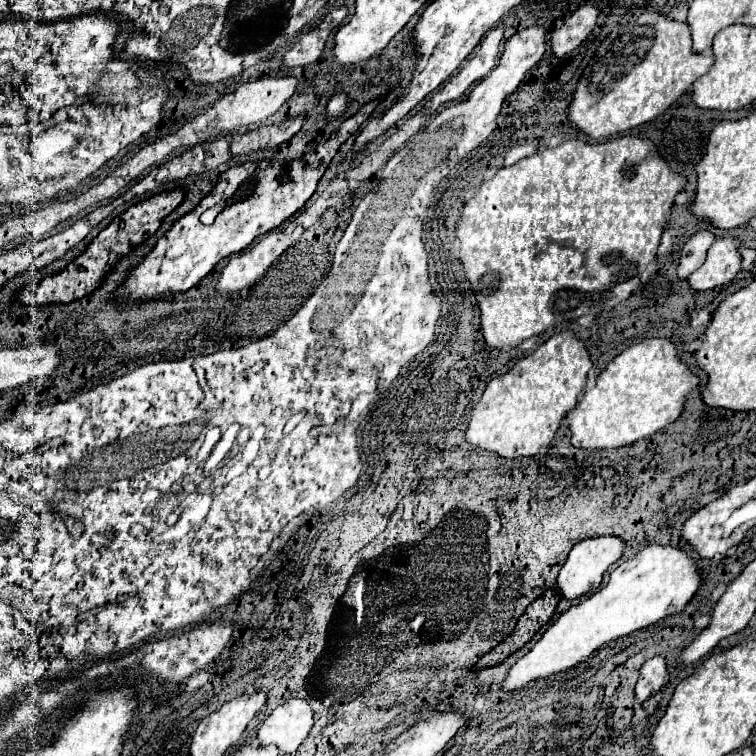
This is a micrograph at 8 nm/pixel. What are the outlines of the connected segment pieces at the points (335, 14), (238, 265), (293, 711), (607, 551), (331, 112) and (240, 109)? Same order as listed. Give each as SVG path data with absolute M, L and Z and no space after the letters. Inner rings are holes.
M337 8L331 14L327 14L325 20L321 22L321 26L317 26L315 30L303 34L301 40L285 54L283 64L285 66L307 66L307 64L315 62L321 56L329 34L333 32L333 28L337 24L343 22L345 16L347 16L347 8Z
M271 232L261 236L251 248L239 252L239 256L231 256L217 282L217 290L235 292L247 288L251 282L263 276L273 260L293 244L293 238L295 234L285 236L283 232Z
M291 698L277 706L259 728L259 740L263 746L275 744L281 754L293 754L301 742L309 736L313 726L313 710L305 700Z
M597 536L597 538L587 538L587 540L577 542L571 548L569 558L557 576L557 588L559 588L561 596L567 600L575 600L583 594L595 592L603 580L605 570L623 556L623 546L625 546L625 542L619 536Z
M337 92L329 98L329 104L327 104L327 116L329 116L329 122L337 120L341 114L345 114L347 110L347 96L345 92Z
M293 76L259 78L259 80L253 80L253 82L241 84L235 92L217 100L207 112L199 114L191 122L187 122L173 136L163 137L167 138L167 156L169 156L169 152L173 152L177 148L183 148L183 146L193 148L193 146L197 146L197 144L201 144L209 138L215 138L219 134L227 134L227 132L233 132L237 128L245 128L249 124L265 122L271 114L275 114L295 94L295 88L297 88L297 78L293 78Z

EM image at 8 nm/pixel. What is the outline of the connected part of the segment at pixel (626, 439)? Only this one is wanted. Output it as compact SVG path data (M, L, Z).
M651 338L633 344L601 370L595 388L585 390L575 410L567 412L571 444L583 450L603 450L647 438L679 418L687 394L697 386L699 378L677 358L669 340Z

